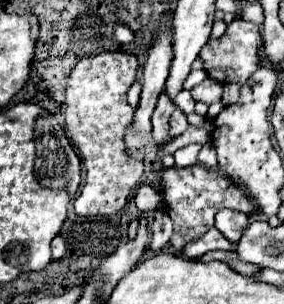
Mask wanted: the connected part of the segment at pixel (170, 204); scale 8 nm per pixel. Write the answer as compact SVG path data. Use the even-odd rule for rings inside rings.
M192 165L186 169L170 167L160 171L160 183L162 183L162 203L166 213L170 215L174 223L174 233L170 237L170 245L176 251L182 251L182 247L196 239L196 235L204 235L210 227L214 227L214 215L228 207L242 213L254 213L256 207L250 203L248 195L240 189L238 183L228 179L226 175L220 175L218 171L208 171L202 165Z

